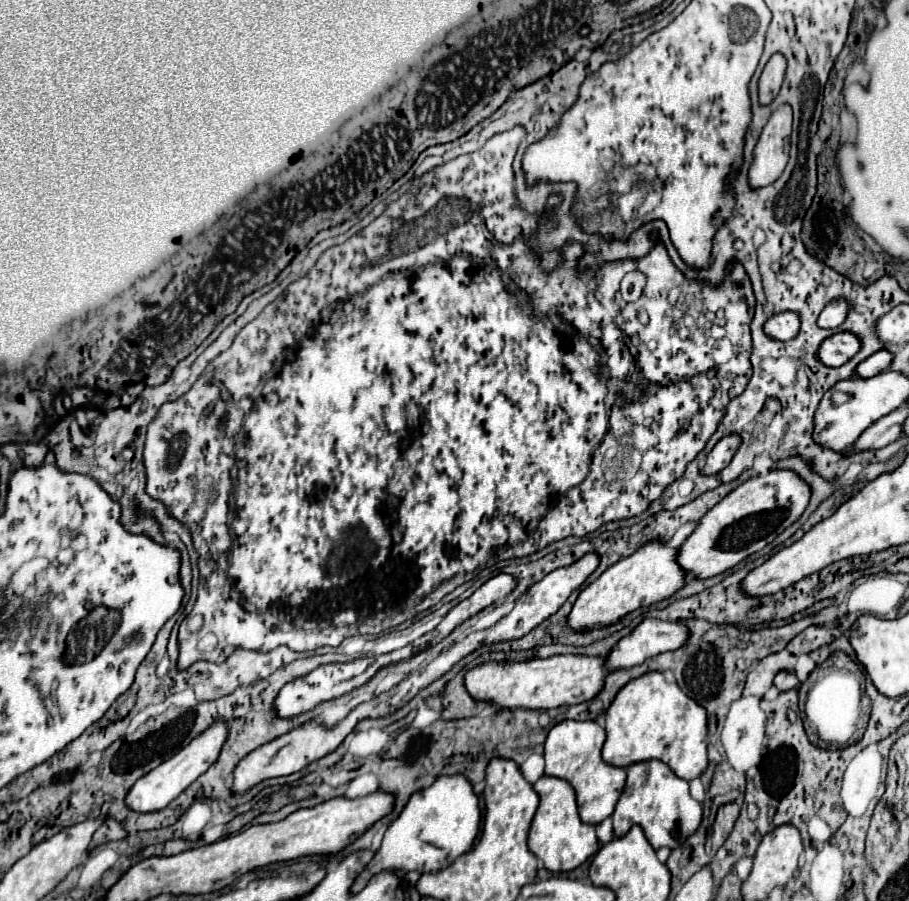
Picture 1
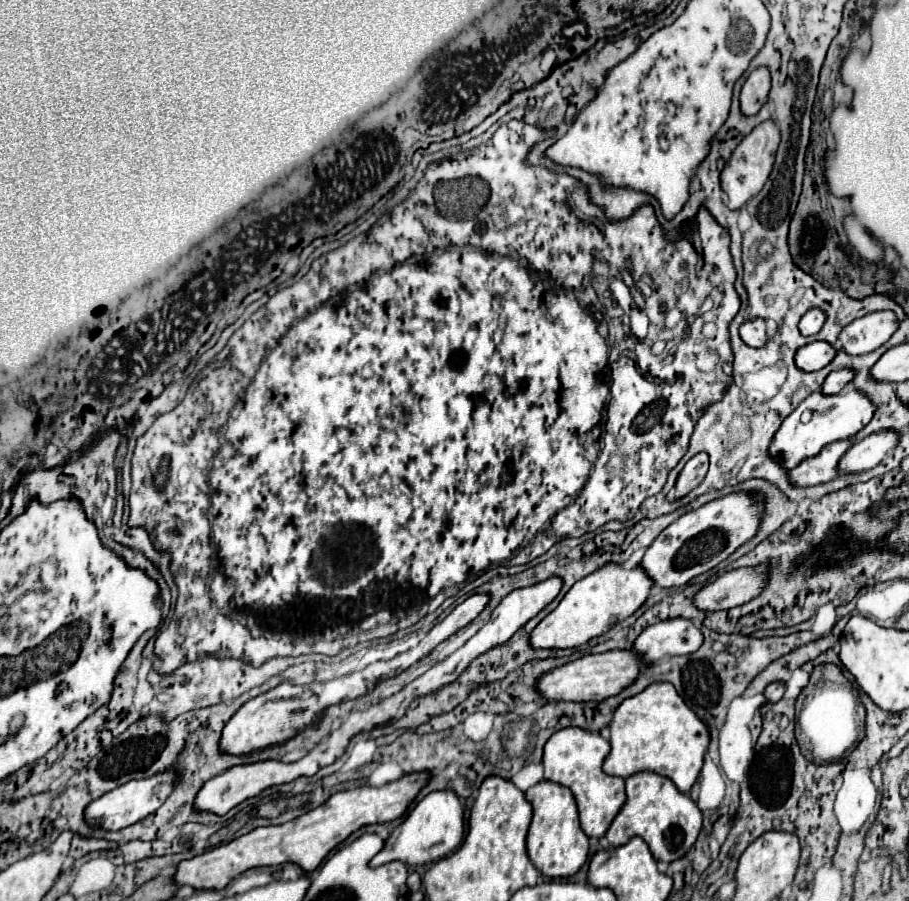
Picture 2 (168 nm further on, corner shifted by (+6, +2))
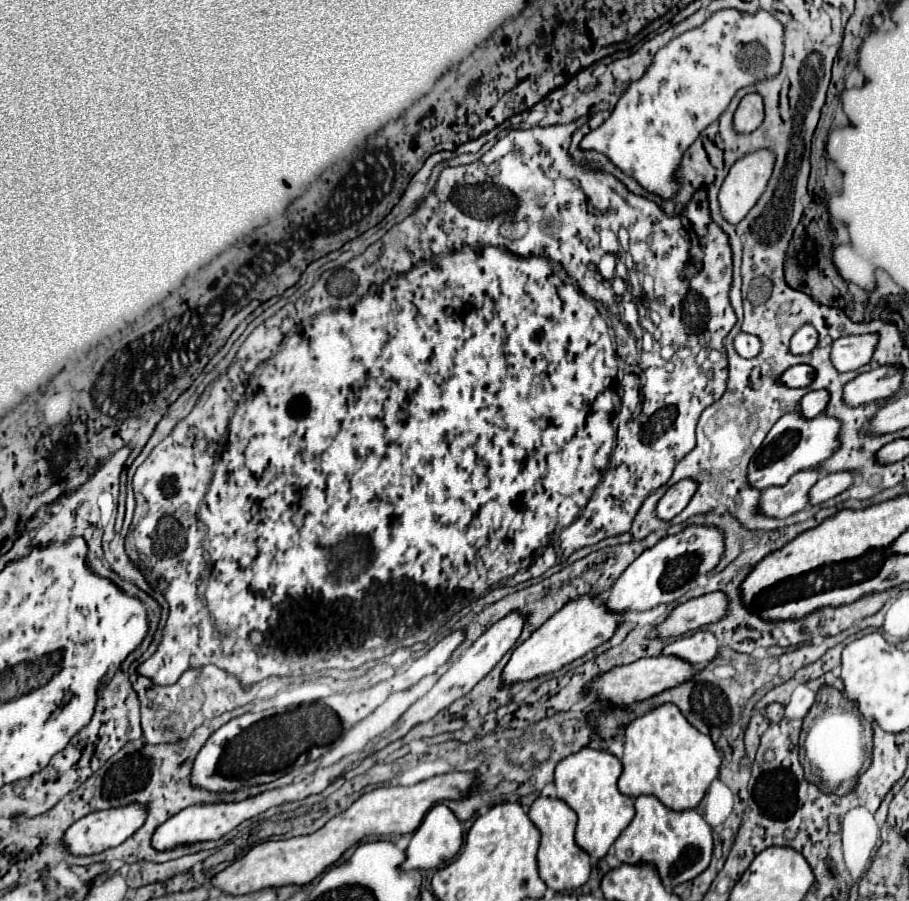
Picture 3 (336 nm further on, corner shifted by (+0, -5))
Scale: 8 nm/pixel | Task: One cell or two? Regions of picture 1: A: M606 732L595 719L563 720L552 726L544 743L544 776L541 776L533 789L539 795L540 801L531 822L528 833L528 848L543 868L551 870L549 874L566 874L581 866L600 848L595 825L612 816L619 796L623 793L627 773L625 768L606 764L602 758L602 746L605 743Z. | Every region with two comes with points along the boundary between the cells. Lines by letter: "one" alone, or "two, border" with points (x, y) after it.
A: two, border (544, 775), (553, 775), (564, 779), (574, 791), (579, 816), (586, 823), (594, 825)

